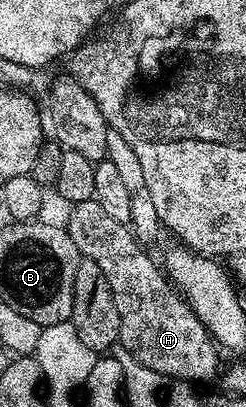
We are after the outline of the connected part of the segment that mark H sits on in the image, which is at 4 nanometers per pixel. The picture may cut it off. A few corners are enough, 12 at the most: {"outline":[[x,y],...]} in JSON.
{"outline":[[95,200],[66,229],[114,292],[119,345],[205,384],[217,343],[128,223]]}

